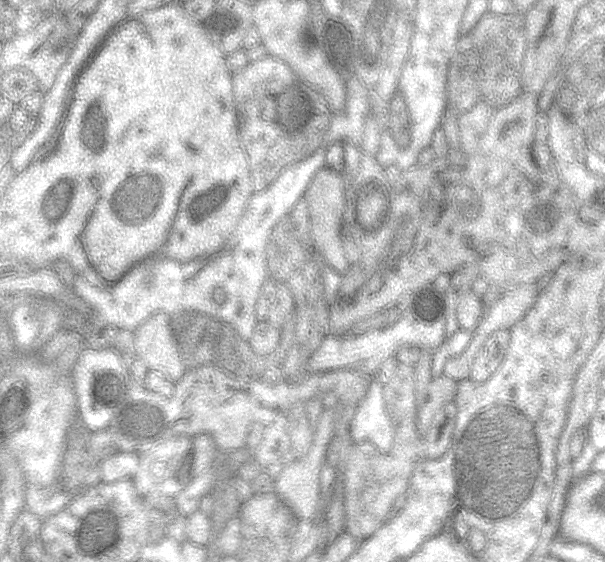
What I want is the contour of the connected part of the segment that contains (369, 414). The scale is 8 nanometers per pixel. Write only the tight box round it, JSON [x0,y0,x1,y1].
[350,377,394,453]

